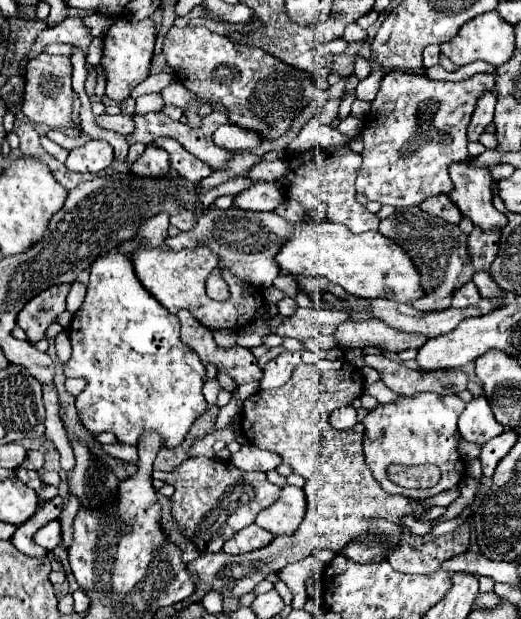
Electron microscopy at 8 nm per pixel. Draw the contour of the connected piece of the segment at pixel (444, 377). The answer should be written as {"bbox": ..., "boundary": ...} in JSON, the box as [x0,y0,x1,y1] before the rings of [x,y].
{"bbox":[365,354,469,396],"boundary":[[[365,354],[365,364],[375,368],[387,388],[401,396],[413,396],[419,392],[437,392],[437,394],[457,394],[467,388],[469,376],[463,370],[439,370],[439,372],[419,372],[411,370],[397,360],[389,360],[383,354],[373,356]]]}

